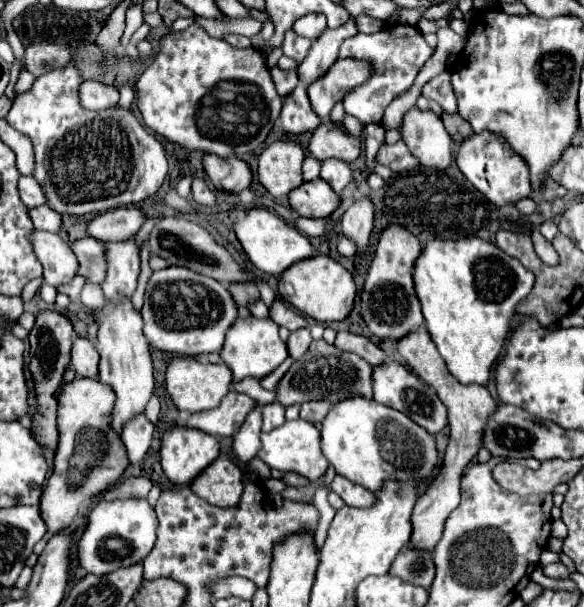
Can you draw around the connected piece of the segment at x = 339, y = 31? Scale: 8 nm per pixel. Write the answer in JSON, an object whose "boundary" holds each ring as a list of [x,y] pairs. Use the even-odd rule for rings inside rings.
{"boundary":[[[349,18],[343,26],[339,26],[335,30],[329,30],[329,28],[323,30],[321,36],[317,40],[313,40],[313,46],[311,46],[307,58],[297,68],[301,82],[309,84],[309,80],[317,80],[317,76],[321,76],[321,72],[325,72],[325,68],[329,68],[337,60],[341,42],[345,38],[355,36],[357,32],[359,30],[355,24],[355,18]]]}

